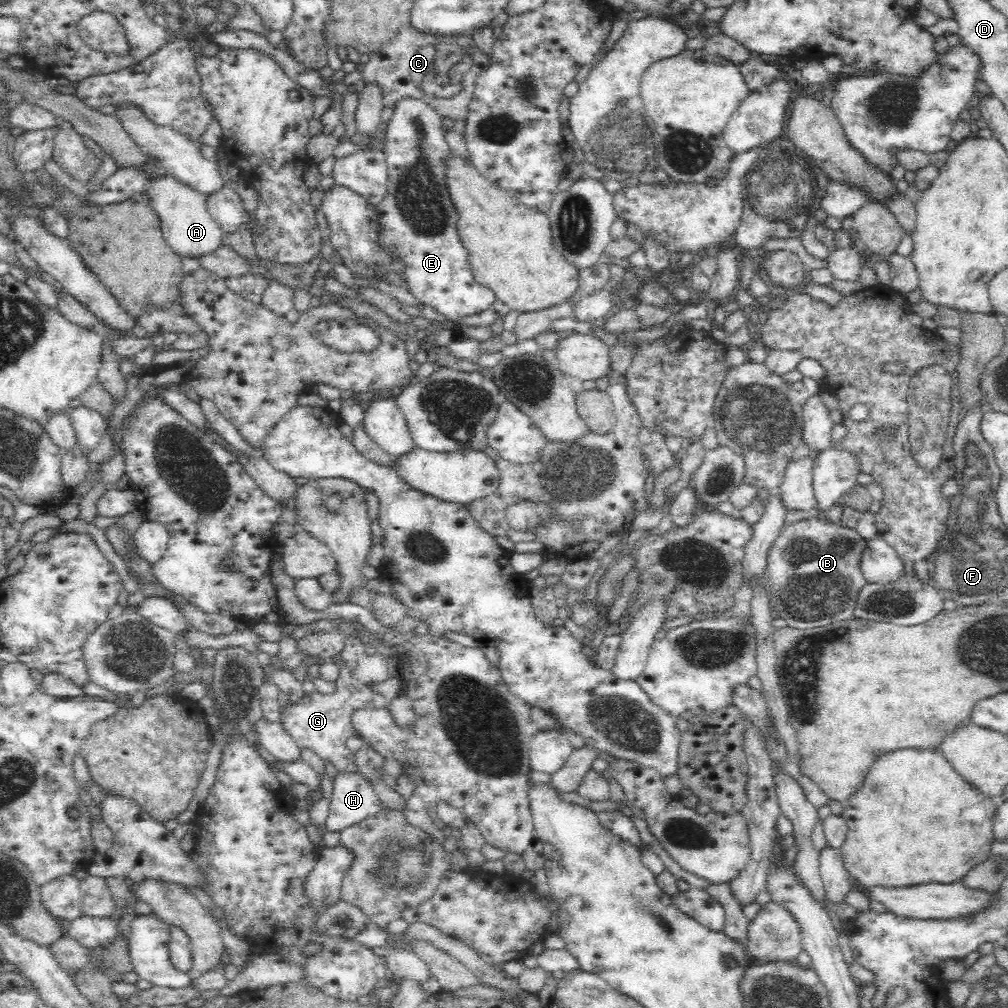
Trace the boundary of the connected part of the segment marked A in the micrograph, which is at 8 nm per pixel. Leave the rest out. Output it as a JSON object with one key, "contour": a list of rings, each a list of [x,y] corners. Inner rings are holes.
{"contour":[[[172,175],[148,181],[144,192],[151,196],[151,204],[158,212],[165,241],[180,258],[200,260],[220,248],[226,233],[208,212],[205,194],[192,190]]]}

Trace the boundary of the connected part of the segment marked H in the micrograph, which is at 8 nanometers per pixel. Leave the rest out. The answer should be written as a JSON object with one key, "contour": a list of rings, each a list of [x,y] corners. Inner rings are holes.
{"contour":[[[338,772],[333,790],[326,830],[341,831],[374,818],[384,808],[376,792],[360,773]]]}

